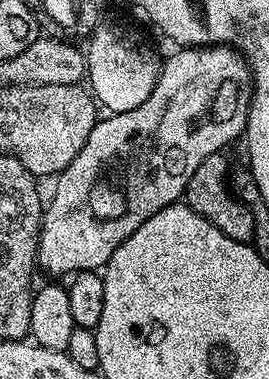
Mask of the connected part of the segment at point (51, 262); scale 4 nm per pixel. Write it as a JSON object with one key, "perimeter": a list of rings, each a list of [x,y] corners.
{"perimeter":[[[182,47],[177,50],[177,53],[170,60],[166,59],[162,63],[161,73],[155,82],[155,90],[149,95],[147,102],[143,102],[143,106],[135,106],[135,110],[114,112],[98,119],[97,124],[91,130],[91,134],[87,134],[87,142],[83,142],[83,150],[79,150],[79,154],[75,154],[73,161],[56,177],[57,189],[54,190],[53,197],[50,200],[48,197],[41,217],[41,237],[37,240],[37,268],[40,271],[50,272],[53,275],[50,277],[53,278],[61,278],[57,276],[65,275],[65,277],[68,277],[75,272],[91,272],[104,269],[111,258],[111,254],[115,254],[117,247],[127,238],[131,238],[131,234],[135,234],[135,230],[139,230],[139,226],[143,226],[143,222],[147,222],[147,218],[159,214],[159,210],[178,203],[184,197],[187,182],[191,182],[191,174],[195,174],[195,170],[199,170],[199,165],[206,158],[211,158],[211,154],[216,152],[225,152],[232,140],[240,141],[242,139],[245,123],[249,117],[249,102],[252,95],[253,85],[251,83],[249,64],[245,61],[245,57],[237,51],[236,47]]]}

